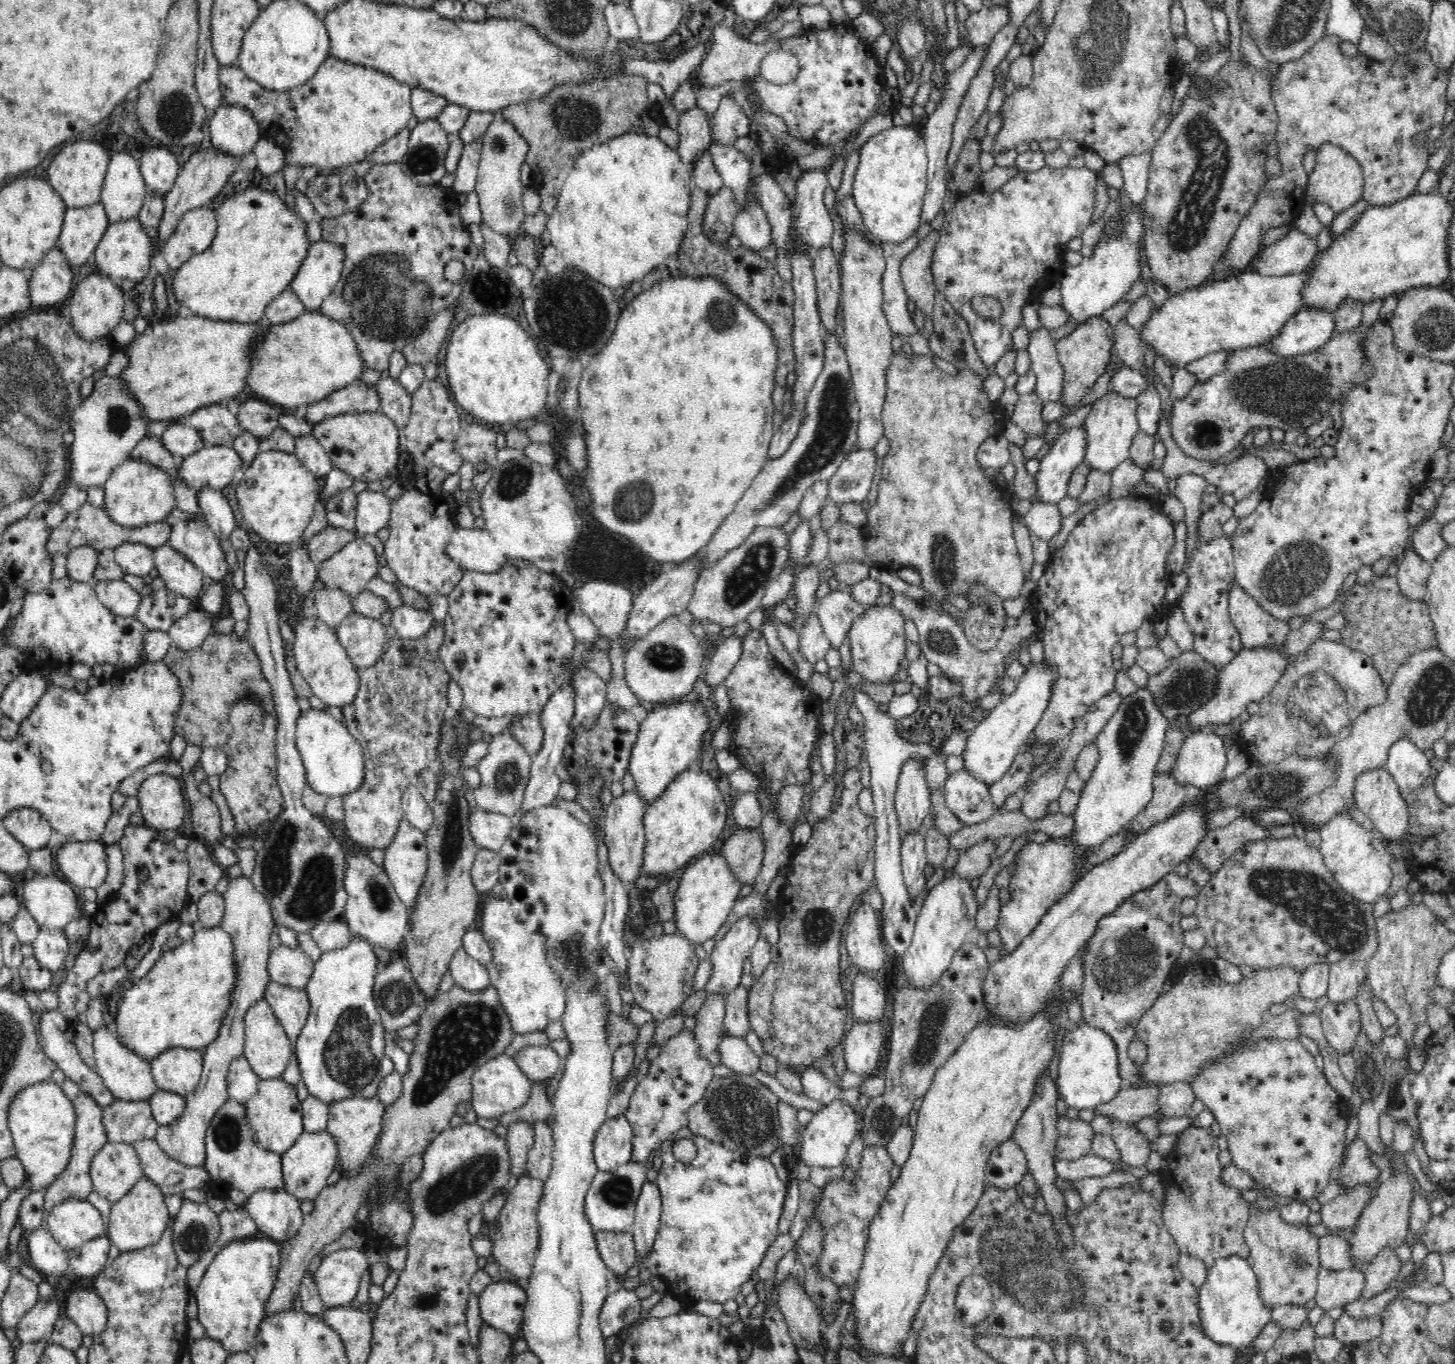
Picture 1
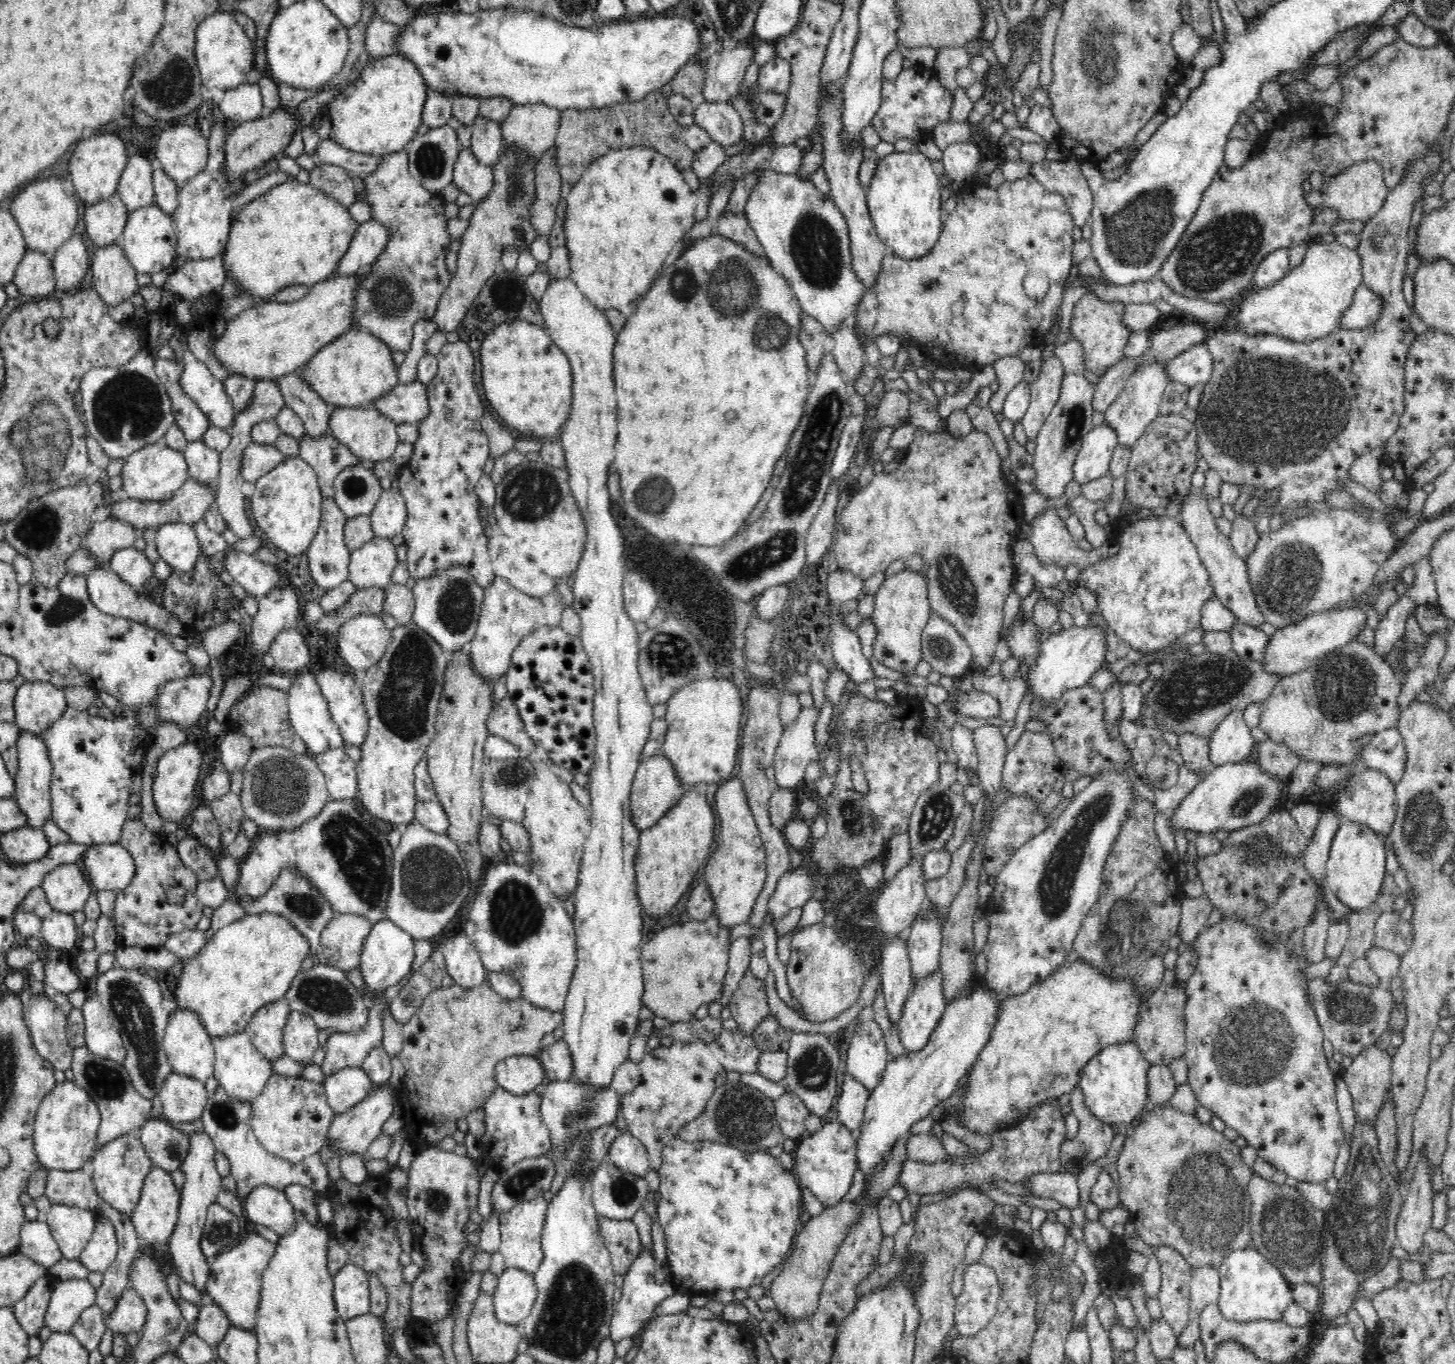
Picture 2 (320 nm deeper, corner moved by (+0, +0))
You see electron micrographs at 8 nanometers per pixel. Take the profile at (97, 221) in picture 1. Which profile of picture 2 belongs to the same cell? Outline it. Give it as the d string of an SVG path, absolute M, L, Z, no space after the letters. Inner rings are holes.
M117 193L107 200L84 206L81 211L92 244L103 247L120 241L130 212Z

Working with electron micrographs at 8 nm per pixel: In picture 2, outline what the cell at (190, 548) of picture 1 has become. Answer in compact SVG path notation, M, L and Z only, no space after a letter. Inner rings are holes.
M234 551L221 563L236 584L240 584L249 595L257 599L285 583L283 574L275 565L262 563L254 554Z

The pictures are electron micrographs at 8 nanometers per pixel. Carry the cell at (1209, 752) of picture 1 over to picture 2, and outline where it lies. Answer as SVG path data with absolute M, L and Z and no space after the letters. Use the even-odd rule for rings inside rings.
M1240 710L1228 714L1210 734L1207 756L1212 767L1236 764L1253 757L1256 740Z

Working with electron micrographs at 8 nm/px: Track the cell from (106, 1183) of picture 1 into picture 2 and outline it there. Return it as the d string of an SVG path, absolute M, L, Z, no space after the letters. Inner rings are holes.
M137 1133L126 1134L108 1142L106 1146L95 1150L93 1157L93 1184L98 1196L107 1202L110 1212L132 1215L142 1193L144 1180L153 1168Z

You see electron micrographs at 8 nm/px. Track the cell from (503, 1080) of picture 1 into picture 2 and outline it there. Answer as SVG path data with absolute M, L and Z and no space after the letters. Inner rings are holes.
M516 1055L502 1059L494 1066L494 1080L499 1088L514 1096L532 1092L538 1084L547 1081L538 1055Z

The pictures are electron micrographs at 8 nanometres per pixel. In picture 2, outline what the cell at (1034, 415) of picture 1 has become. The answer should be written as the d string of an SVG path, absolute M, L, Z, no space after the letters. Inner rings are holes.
M1056 355L1048 357L1033 369L1028 379L1031 390L1030 406L1020 420L1028 441L1034 441L1037 438L1055 402L1058 402L1064 374L1064 365Z

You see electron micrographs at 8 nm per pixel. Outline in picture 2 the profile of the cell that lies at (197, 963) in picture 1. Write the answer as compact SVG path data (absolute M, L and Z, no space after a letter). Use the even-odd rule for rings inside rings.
M268 913L244 916L216 930L213 937L206 942L206 946L202 946L202 950L192 956L188 964L184 964L186 968L180 976L180 984L176 990L178 1009L188 1009L196 1013L210 1038L244 1031L258 1008L286 996L294 976L300 971L302 962L310 952L310 943L302 936L286 918Z

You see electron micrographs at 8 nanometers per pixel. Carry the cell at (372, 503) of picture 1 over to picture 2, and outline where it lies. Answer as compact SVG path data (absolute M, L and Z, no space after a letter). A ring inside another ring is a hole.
M397 490L383 491L376 502L370 524L376 537L392 539L400 534L406 522L406 501Z

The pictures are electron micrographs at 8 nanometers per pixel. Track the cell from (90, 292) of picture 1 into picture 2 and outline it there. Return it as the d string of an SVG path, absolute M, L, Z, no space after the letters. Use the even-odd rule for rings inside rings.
M120 242L98 247L94 252L90 270L92 270L92 284L95 293L100 295L101 300L108 307L116 307L140 291L136 280L136 269L130 265L130 261L126 260L126 253L123 252Z

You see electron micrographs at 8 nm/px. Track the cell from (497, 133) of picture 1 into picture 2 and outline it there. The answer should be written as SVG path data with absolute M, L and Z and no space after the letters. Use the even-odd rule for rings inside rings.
M542 103L533 105L513 105L508 118L500 123L502 142L506 150L515 150L522 162L528 166L536 166L551 147L556 146L556 134L558 134L558 122L561 111Z

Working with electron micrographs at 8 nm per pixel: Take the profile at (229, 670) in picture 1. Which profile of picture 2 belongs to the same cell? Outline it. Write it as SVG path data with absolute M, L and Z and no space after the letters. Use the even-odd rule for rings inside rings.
M260 688L256 690L250 698L246 698L242 704L238 700L230 711L230 715L225 720L230 732L242 733L250 737L252 747L258 749L262 747L286 747L297 754L308 754L303 740L294 732L289 721L288 694L276 688Z

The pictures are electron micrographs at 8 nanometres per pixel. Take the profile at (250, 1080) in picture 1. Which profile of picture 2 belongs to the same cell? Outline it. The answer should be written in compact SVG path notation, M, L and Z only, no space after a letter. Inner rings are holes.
M244 1031L227 1034L225 1037L212 1037L211 1039L214 1049L213 1075L217 1078L220 1086L232 1098L246 1102L254 1100L266 1086L268 1078L274 1073L271 1062L254 1048L248 1033Z

